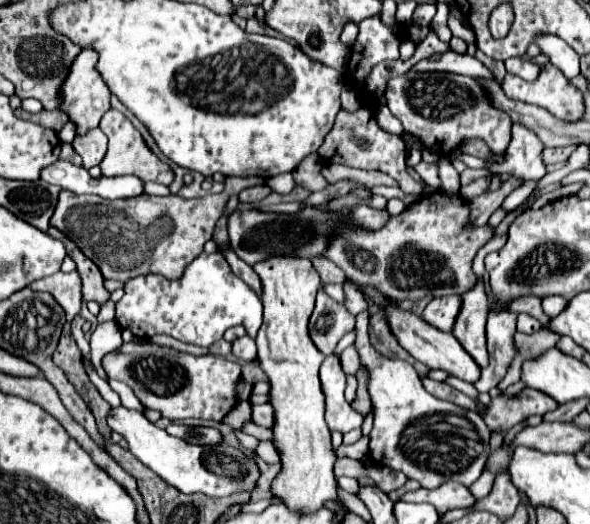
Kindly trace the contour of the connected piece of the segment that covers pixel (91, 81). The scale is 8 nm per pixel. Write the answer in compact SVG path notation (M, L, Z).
M91 47L81 49L81 53L77 55L77 59L71 65L69 77L63 83L63 105L61 109L69 113L69 119L77 123L77 133L85 133L91 127L97 127L103 113L107 113L111 109L111 91L105 85L105 81L101 79L101 73L97 71L97 51L93 51Z

